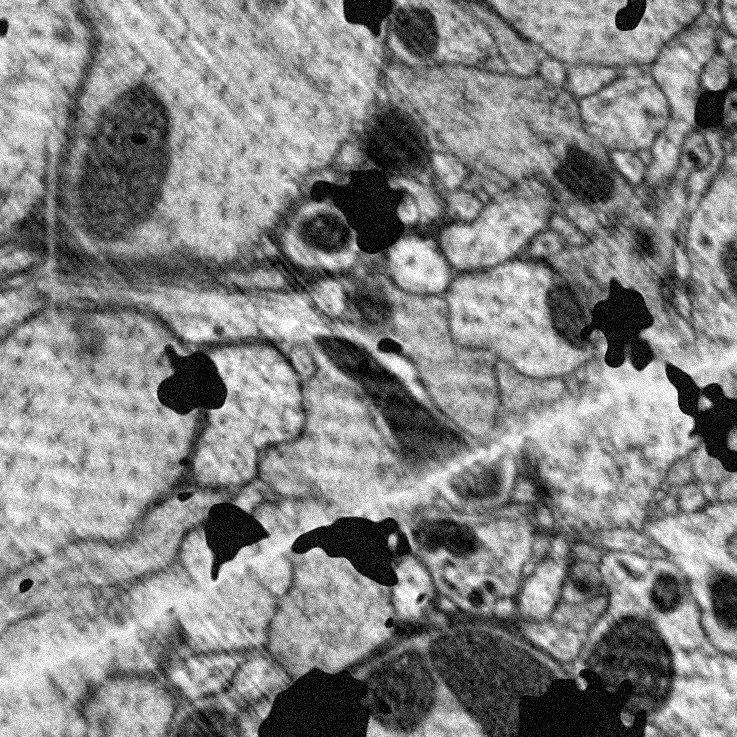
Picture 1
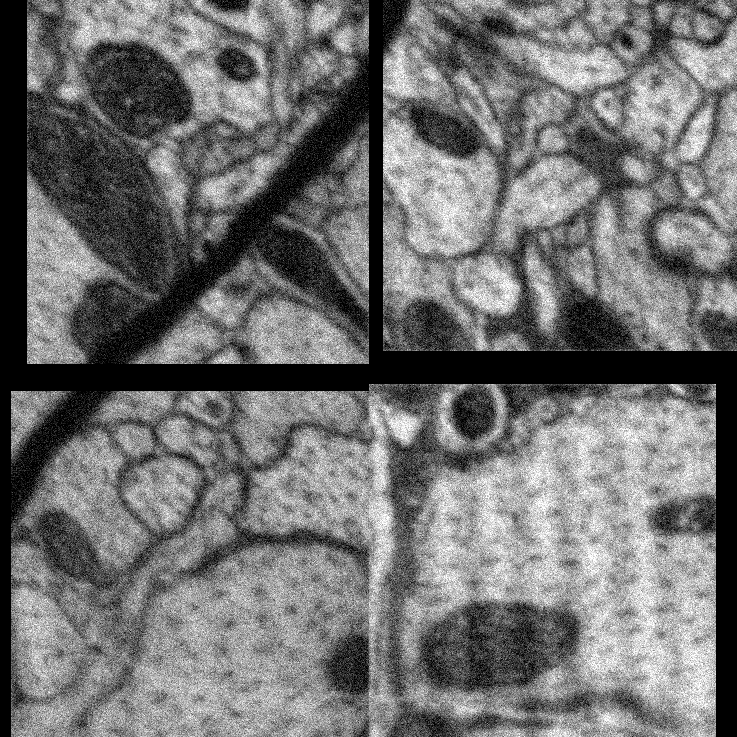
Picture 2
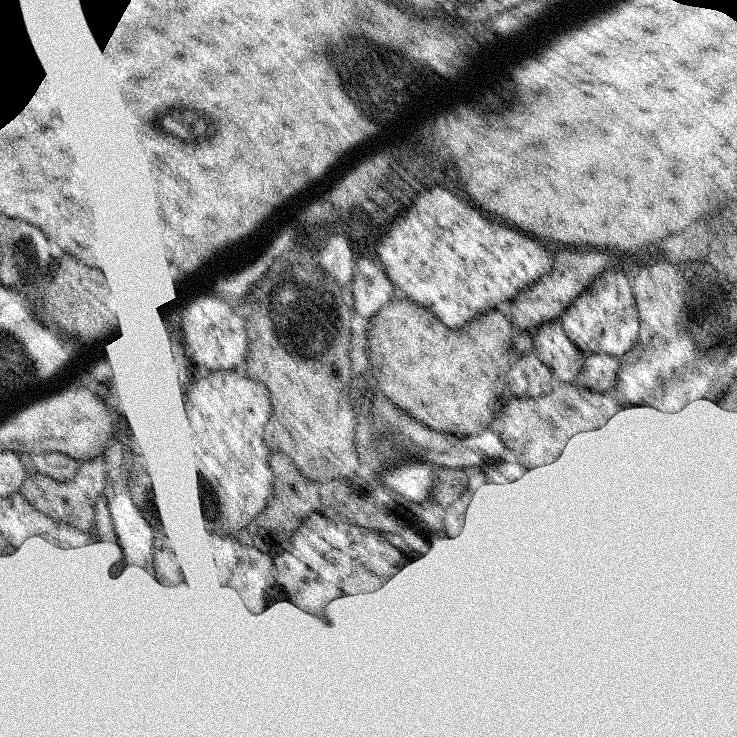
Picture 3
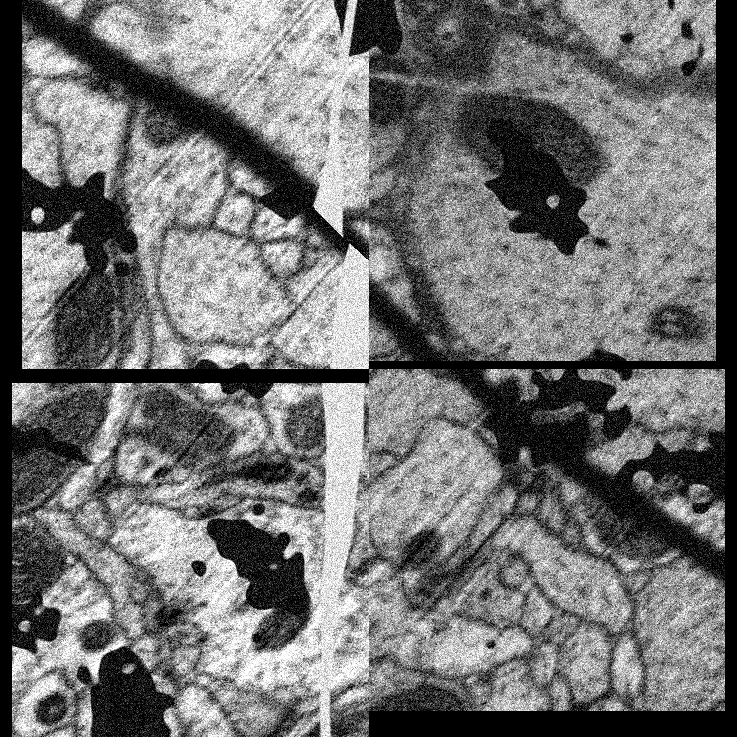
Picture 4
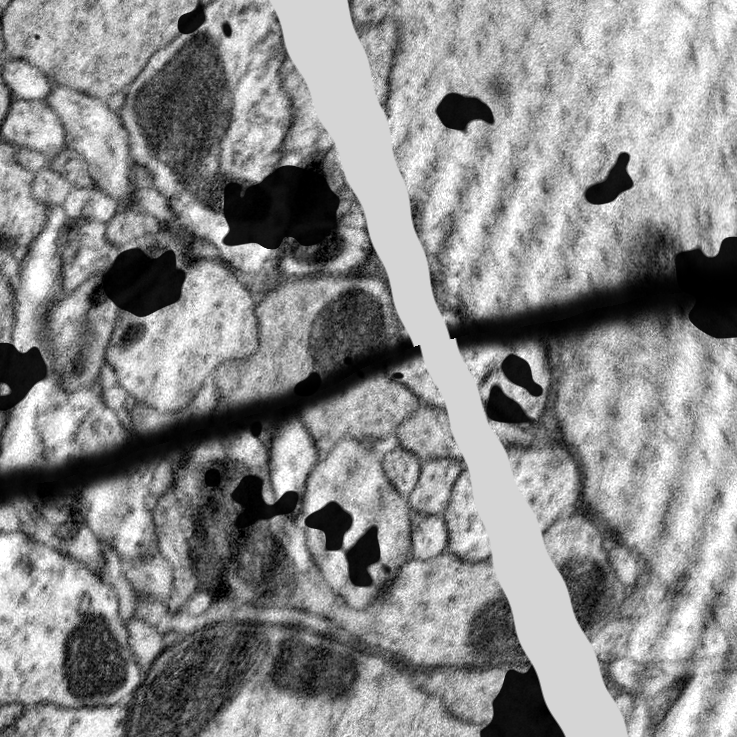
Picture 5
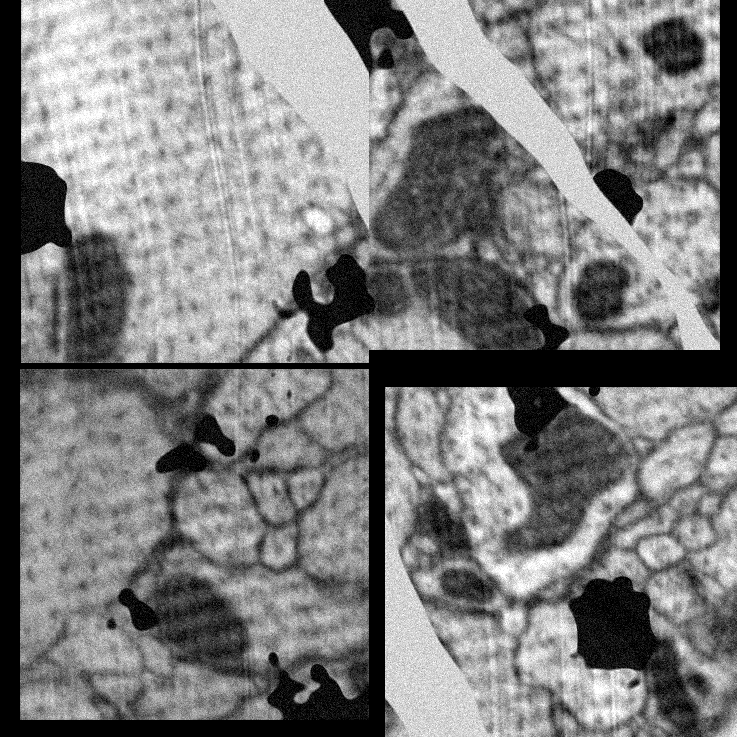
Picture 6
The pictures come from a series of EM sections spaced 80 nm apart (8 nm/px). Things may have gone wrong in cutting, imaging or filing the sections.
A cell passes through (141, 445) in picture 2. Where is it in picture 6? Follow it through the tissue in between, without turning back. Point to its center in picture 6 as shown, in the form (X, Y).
(280, 550)

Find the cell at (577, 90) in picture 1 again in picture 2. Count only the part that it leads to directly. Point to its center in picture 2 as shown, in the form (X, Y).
(694, 138)

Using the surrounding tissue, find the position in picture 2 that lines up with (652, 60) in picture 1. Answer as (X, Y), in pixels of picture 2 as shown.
(720, 94)

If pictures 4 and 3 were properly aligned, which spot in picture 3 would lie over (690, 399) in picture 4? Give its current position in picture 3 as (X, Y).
(82, 219)

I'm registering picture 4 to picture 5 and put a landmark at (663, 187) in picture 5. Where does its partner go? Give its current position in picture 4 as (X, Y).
(600, 147)

